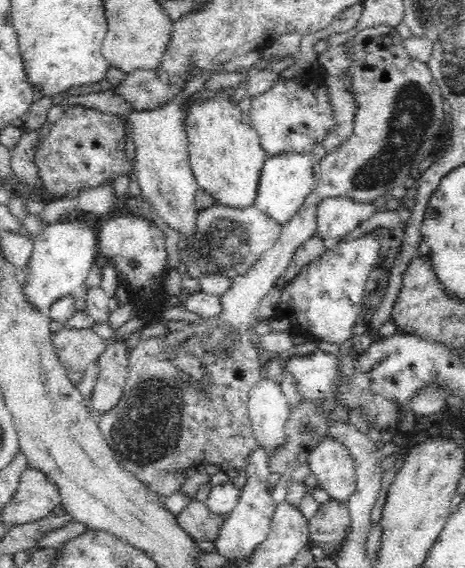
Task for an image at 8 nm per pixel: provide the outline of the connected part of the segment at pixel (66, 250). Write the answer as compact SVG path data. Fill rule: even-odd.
M61 220L48 225L32 241L33 250L25 269L27 276L23 295L33 312L51 319L52 306L56 302L83 289L91 267L98 260L97 238L85 222Z

